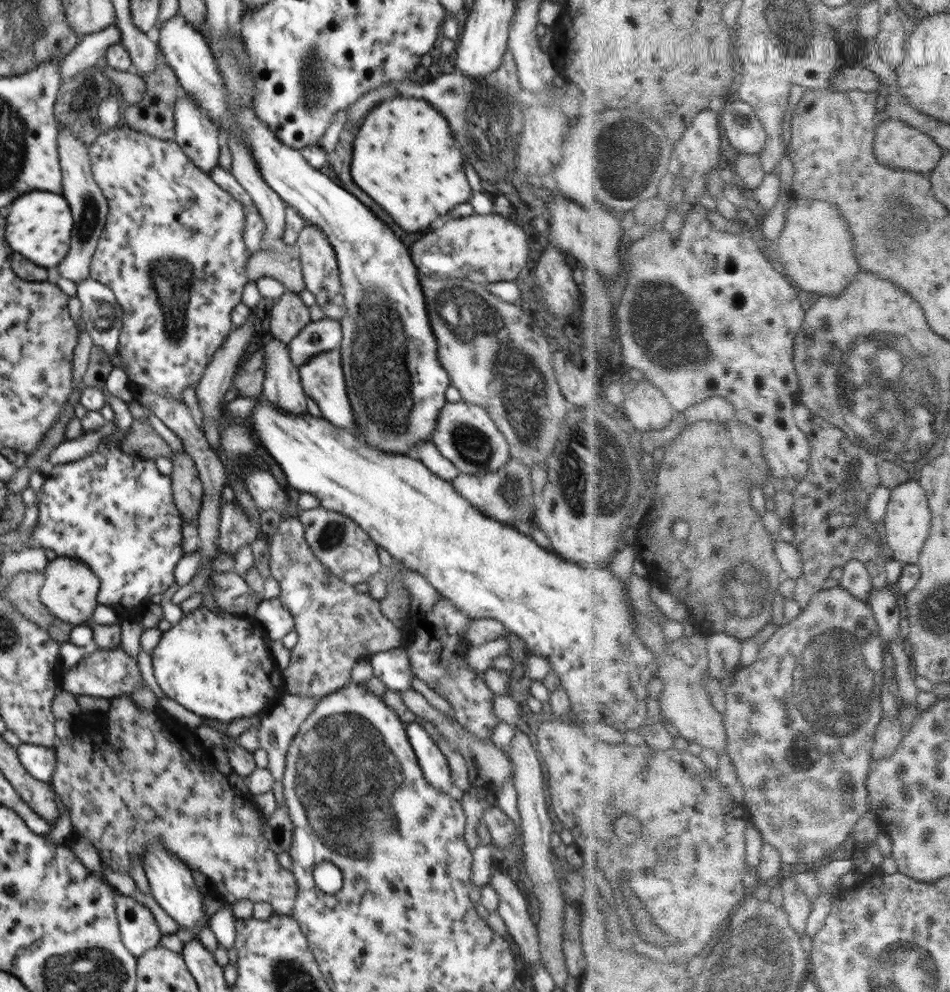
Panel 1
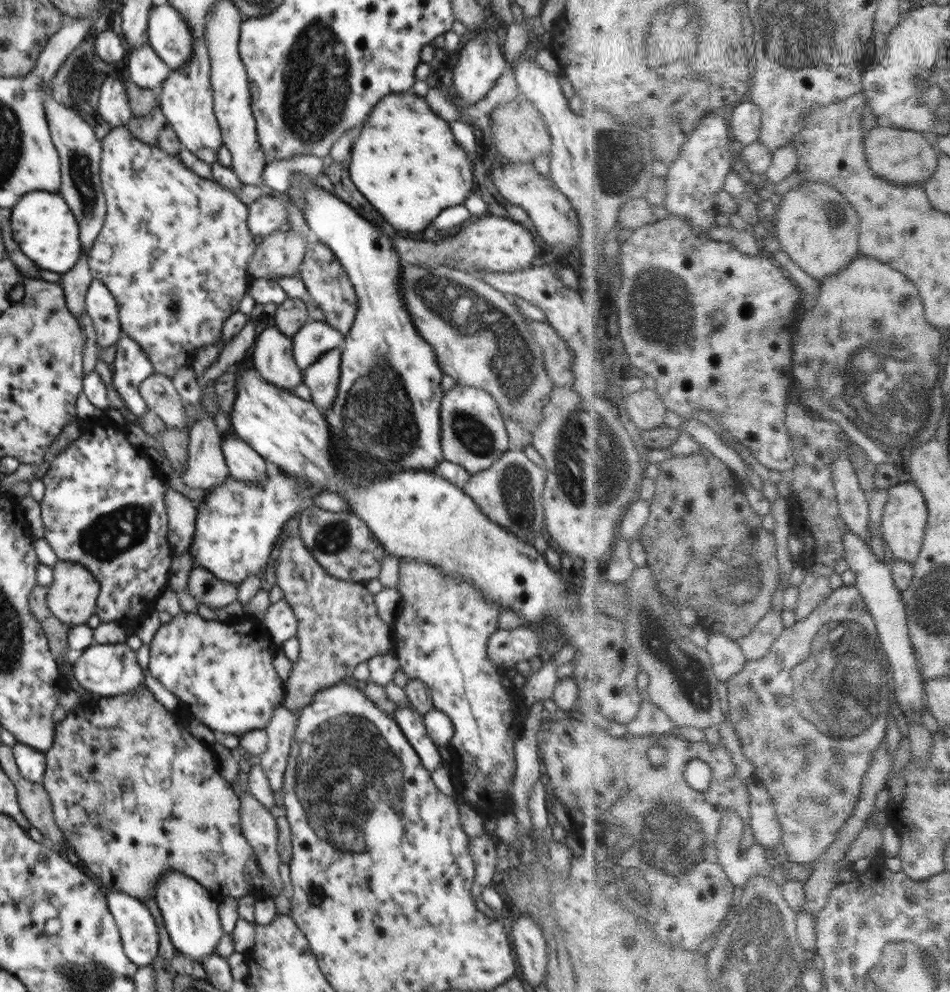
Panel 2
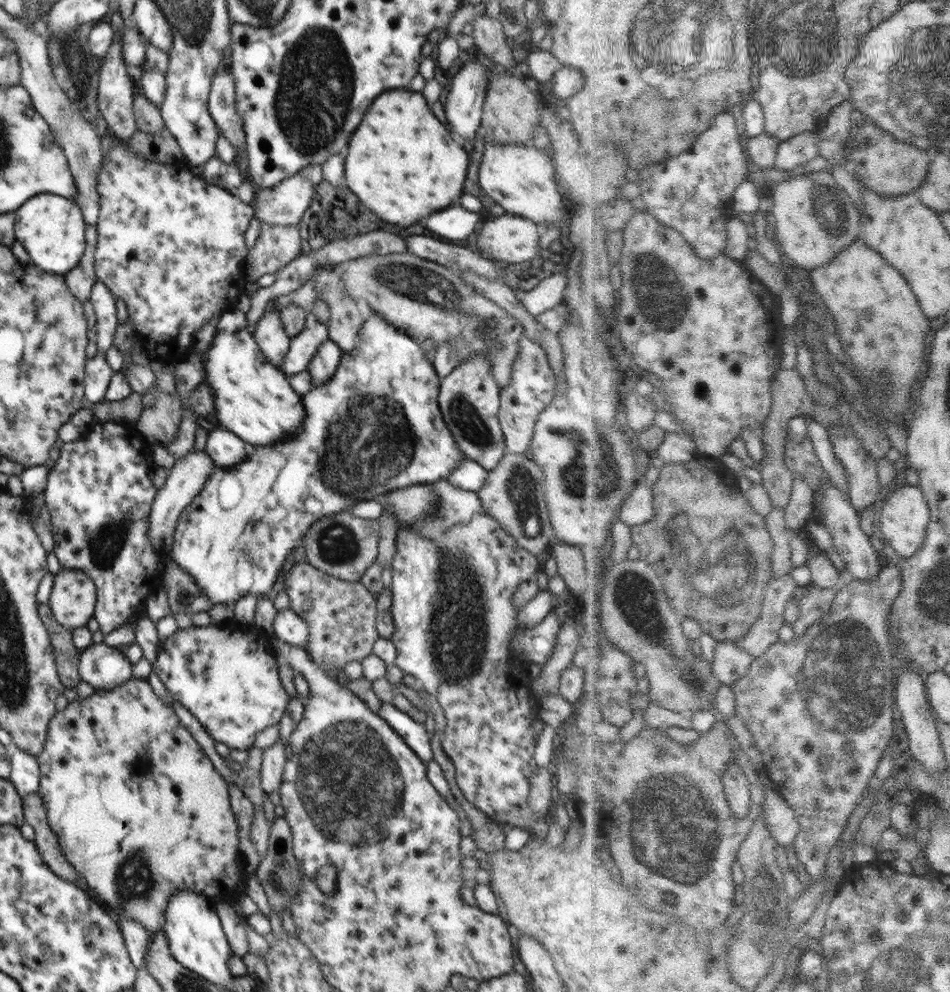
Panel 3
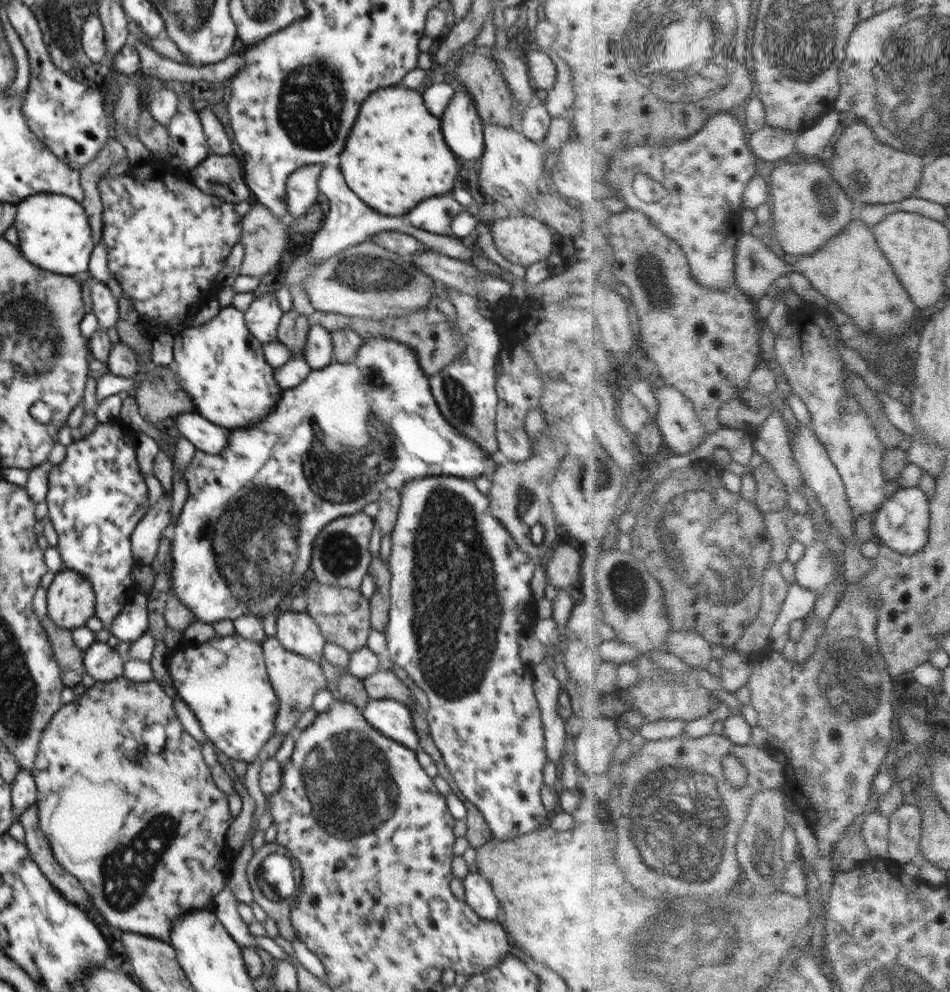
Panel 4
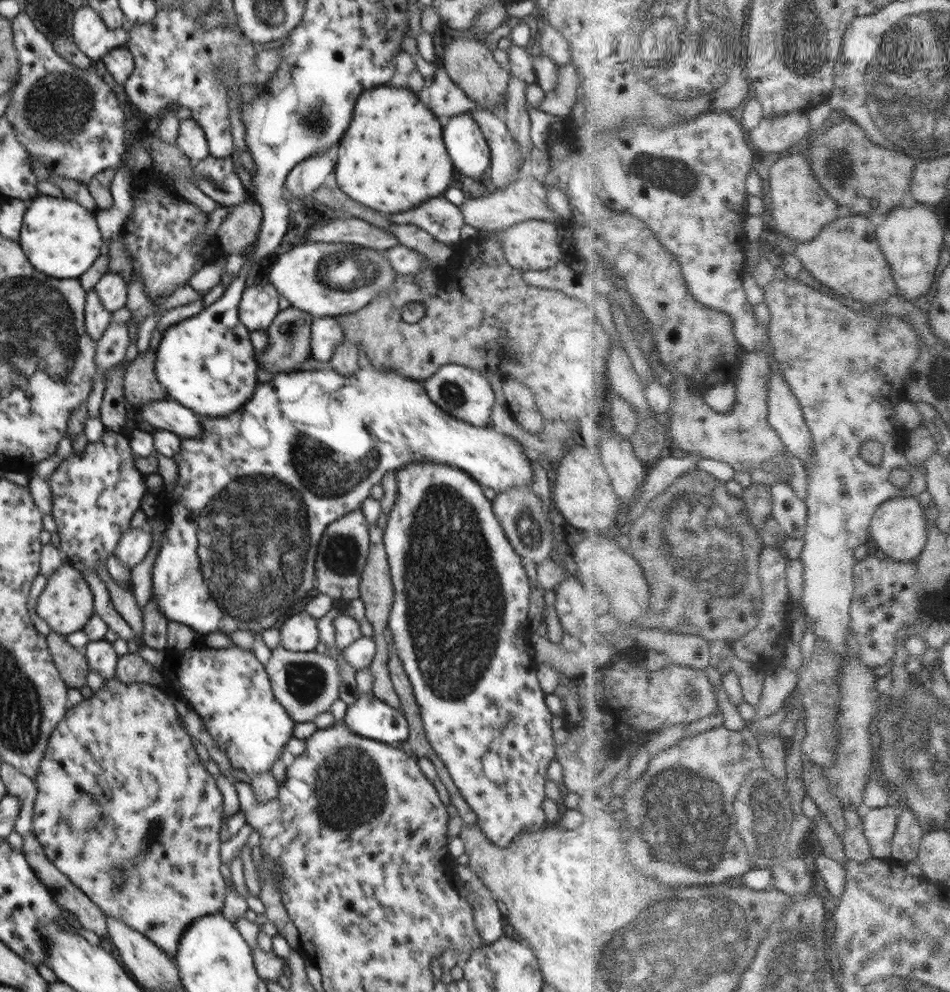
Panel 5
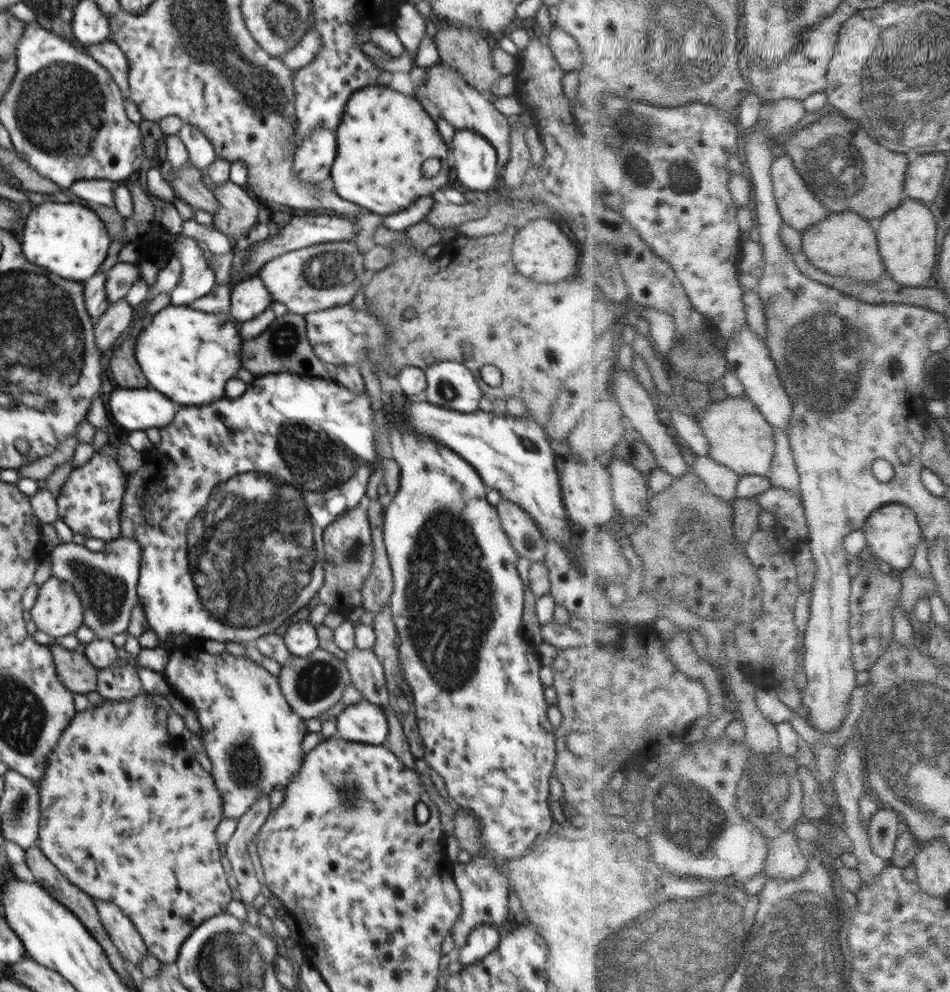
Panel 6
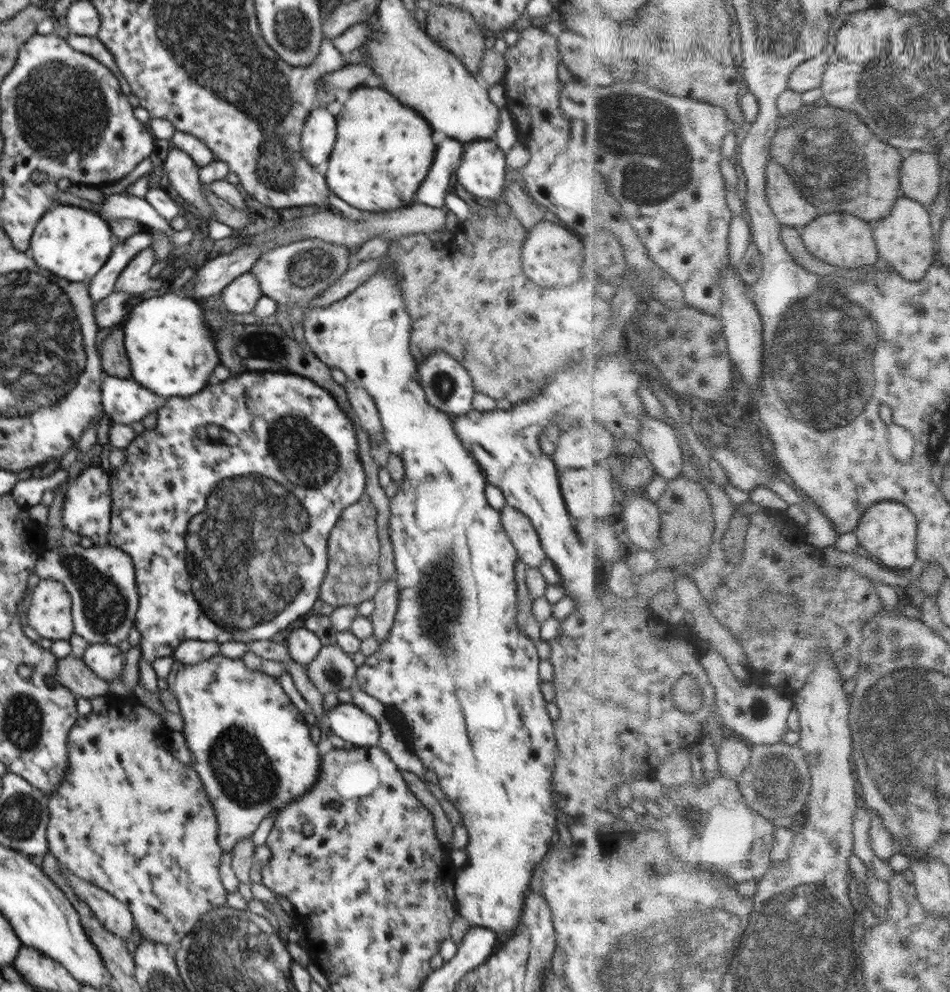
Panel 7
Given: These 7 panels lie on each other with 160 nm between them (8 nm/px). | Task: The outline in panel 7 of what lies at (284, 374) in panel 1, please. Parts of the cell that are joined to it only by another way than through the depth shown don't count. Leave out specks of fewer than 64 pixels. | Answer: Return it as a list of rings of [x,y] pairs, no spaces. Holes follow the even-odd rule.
[[[251,273],[241,274],[220,293],[228,313],[253,312],[263,295],[258,279]]]

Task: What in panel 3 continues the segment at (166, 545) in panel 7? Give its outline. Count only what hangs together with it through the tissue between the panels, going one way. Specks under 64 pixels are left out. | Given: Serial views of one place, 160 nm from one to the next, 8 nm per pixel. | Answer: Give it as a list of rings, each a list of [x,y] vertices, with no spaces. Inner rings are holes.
[[[365,311],[365,321],[362,323],[362,328],[357,332],[354,350],[343,354],[336,373],[330,377],[328,383],[316,387],[312,386],[312,391],[301,397],[305,423],[297,428],[297,434],[293,434],[291,438],[276,444],[254,446],[251,454],[240,464],[235,464],[233,467],[215,466],[214,473],[208,475],[210,479],[206,481],[200,493],[193,498],[193,501],[179,516],[173,538],[173,547],[170,550],[173,561],[191,576],[192,580],[199,586],[200,591],[213,604],[226,604],[230,608],[228,602],[233,602],[234,605],[238,599],[249,593],[254,593],[260,598],[266,596],[266,593],[272,588],[278,572],[282,570],[284,562],[290,558],[292,550],[298,548],[300,542],[304,542],[306,529],[309,529],[311,524],[314,524],[317,520],[337,512],[349,510],[349,506],[354,504],[354,501],[371,500],[380,501],[383,504],[385,496],[392,491],[397,491],[398,488],[406,488],[414,486],[414,484],[434,484],[440,479],[450,476],[450,472],[454,472],[454,467],[466,458],[454,440],[450,429],[444,423],[438,404],[440,380],[432,362],[428,360],[426,352],[407,333],[390,324],[385,318],[378,316],[376,311]]]

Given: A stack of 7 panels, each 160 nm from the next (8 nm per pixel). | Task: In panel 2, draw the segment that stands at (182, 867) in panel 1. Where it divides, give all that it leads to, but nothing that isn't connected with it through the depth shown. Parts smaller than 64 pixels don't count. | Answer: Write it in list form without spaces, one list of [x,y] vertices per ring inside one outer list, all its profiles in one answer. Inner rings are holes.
[[[170,870],[161,876],[157,881],[155,902],[172,944],[186,960],[204,964],[206,958],[216,955],[215,948],[224,936],[217,911],[219,904],[214,902],[212,892],[181,872]]]

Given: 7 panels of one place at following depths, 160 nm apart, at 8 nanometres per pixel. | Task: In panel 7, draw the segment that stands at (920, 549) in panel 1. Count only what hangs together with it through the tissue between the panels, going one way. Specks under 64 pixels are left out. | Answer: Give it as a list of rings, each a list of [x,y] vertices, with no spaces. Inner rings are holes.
[[[882,500],[863,516],[856,534],[860,543],[890,568],[912,569],[920,557],[920,524],[914,511],[902,502]]]

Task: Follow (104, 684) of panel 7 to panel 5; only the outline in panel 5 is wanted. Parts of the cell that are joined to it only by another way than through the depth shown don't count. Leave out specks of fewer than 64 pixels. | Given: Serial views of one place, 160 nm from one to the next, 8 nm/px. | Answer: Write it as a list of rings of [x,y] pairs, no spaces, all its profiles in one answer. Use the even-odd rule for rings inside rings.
[[[51,630],[46,637],[53,664],[57,666],[62,680],[70,689],[86,685],[91,669],[83,651],[74,648],[68,642],[67,635]]]

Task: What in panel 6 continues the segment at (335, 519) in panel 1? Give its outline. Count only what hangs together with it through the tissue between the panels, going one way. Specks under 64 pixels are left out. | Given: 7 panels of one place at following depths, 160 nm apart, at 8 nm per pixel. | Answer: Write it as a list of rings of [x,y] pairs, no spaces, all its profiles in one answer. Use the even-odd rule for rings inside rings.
[[[355,506],[329,524],[323,534],[323,549],[326,560],[325,579],[317,592],[318,598],[332,611],[340,611],[348,606],[357,607],[362,602],[361,588],[373,563],[371,526],[367,512]]]

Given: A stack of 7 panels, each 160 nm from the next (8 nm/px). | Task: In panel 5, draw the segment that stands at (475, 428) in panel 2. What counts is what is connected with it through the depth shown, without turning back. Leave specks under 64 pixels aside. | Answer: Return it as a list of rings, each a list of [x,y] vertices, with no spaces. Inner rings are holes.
[[[446,364],[421,383],[430,400],[450,416],[478,428],[492,425],[490,417],[495,401],[494,391],[486,377],[478,370],[466,368],[465,365]]]

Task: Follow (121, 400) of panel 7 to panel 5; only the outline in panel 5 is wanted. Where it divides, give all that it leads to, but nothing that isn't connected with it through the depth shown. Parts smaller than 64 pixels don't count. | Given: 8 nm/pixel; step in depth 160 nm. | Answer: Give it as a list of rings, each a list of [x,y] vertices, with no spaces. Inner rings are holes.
[[[170,399],[152,401],[136,409],[140,421],[152,431],[162,429],[188,438],[200,436],[203,432],[200,425],[202,416],[182,407],[182,404],[176,401]]]

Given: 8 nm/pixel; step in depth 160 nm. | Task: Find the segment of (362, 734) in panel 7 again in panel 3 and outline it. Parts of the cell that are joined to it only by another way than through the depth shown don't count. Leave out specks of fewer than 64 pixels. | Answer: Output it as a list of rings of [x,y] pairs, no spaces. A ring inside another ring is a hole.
[[[383,703],[377,712],[403,739],[404,742],[426,764],[433,760],[433,750],[426,727],[412,719],[404,711],[400,711],[392,703]]]

